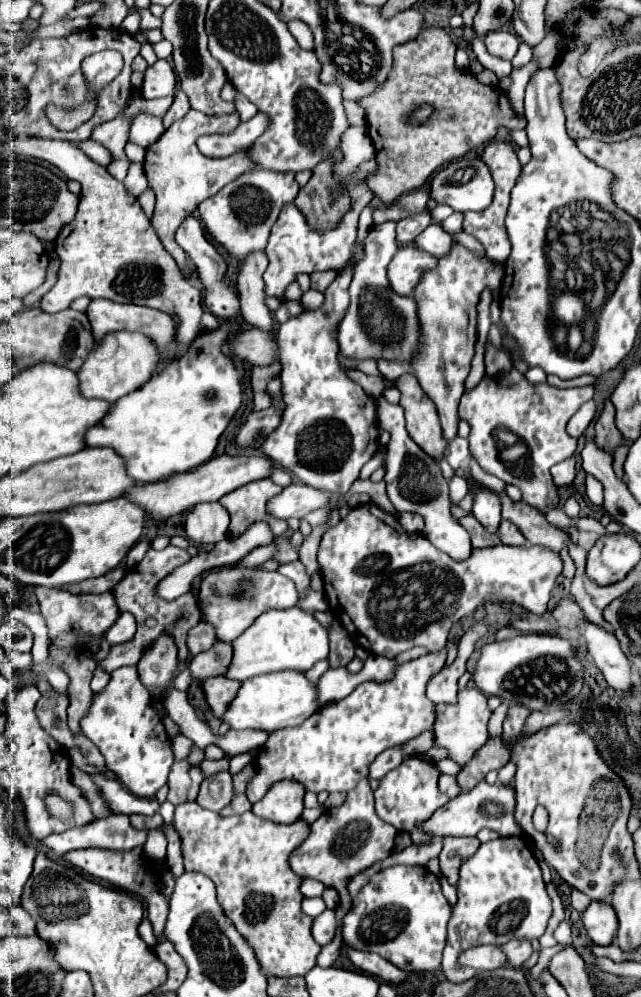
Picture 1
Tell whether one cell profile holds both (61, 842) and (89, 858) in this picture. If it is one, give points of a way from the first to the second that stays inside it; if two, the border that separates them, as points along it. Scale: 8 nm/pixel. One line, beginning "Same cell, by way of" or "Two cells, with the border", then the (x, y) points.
Two cells, with the border (61, 858), (65, 853), (75, 849), (96, 847), (113, 851), (128, 851), (129, 849), (143, 846)

